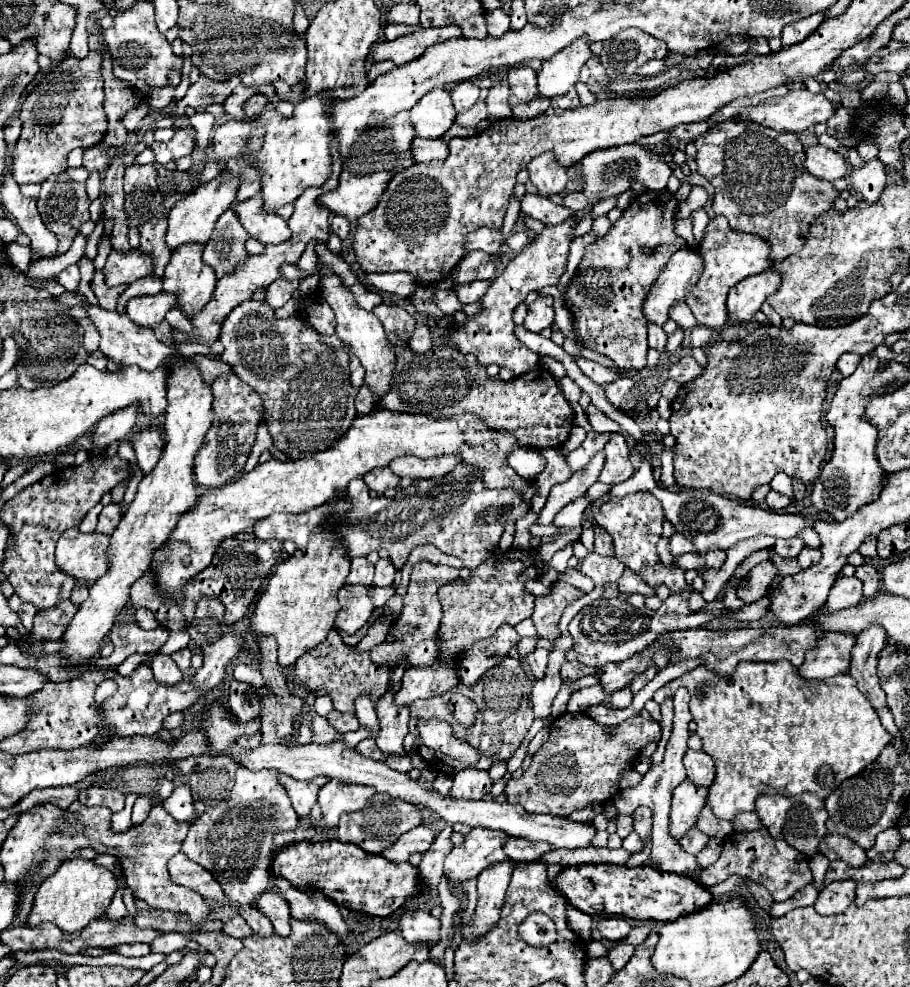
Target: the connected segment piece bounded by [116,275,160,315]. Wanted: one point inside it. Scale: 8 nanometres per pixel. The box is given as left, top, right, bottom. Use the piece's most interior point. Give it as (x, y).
(147, 286)

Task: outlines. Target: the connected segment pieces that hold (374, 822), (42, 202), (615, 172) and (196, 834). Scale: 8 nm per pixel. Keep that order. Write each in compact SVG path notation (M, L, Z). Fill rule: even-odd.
M374 795L368 803L368 807L364 807L364 811L356 811L356 813L348 813L340 817L338 823L338 839L342 843L354 843L360 849L364 849L366 853L380 853L384 847L388 847L388 843L394 843L400 835L404 835L406 831L418 827L424 823L424 815L422 811L402 799L394 799L390 795Z
M60 173L60 175L52 175L52 179L46 179L42 183L42 191L38 195L38 211L44 219L44 225L56 233L58 237L58 253L56 255L62 255L68 251L72 239L76 237L78 233L78 227L90 219L90 213L88 213L88 205L90 205L90 199L86 195L86 189L82 183L76 183L72 181L66 173Z
M636 143L632 145L624 145L624 147L610 147L610 149L600 149L594 153L588 153L582 161L582 189L574 191L574 203L576 203L576 211L586 211L590 205L600 203L602 199L608 197L618 197L620 193L628 191L632 181L640 181L644 183L644 187L648 191L652 189L664 189L668 183L668 177L672 175L672 169L668 167L664 153L662 151L652 151L652 149L644 149Z
M240 767L228 799L218 807L206 809L204 815L194 819L180 851L210 871L232 901L248 905L270 887L268 857L274 835L294 831L296 825L298 815L292 809L286 787L276 779L276 771L250 771Z

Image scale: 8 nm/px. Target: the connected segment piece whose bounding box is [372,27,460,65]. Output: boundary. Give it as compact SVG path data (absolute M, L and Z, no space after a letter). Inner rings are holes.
M442 27L442 29L420 29L410 35L398 37L394 41L382 41L374 49L374 61L394 61L396 65L404 65L408 61L418 59L428 47L460 37L458 27Z

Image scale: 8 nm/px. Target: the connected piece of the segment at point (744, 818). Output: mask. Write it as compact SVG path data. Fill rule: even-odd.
M756 811L748 813L748 815L738 815L736 823L734 823L734 831L756 831L762 829L762 823L756 815Z

